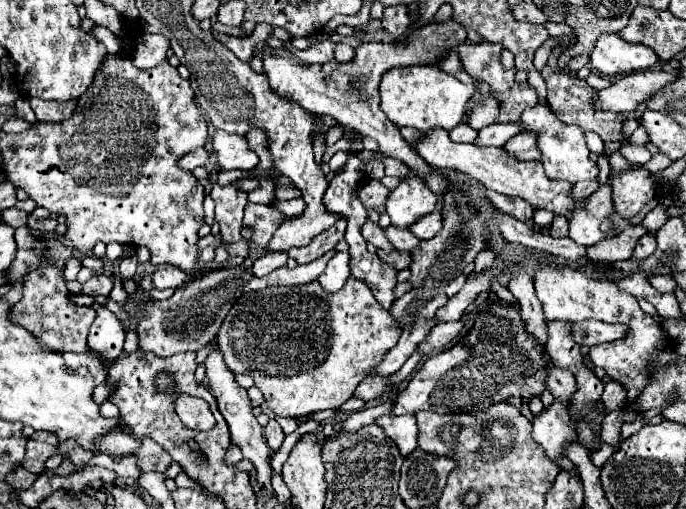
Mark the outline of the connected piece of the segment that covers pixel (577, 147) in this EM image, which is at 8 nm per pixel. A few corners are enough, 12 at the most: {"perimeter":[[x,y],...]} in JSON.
{"perimeter":[[547,104],[525,108],[539,132],[541,162],[553,180],[591,180],[599,168],[585,132],[565,126]]}

